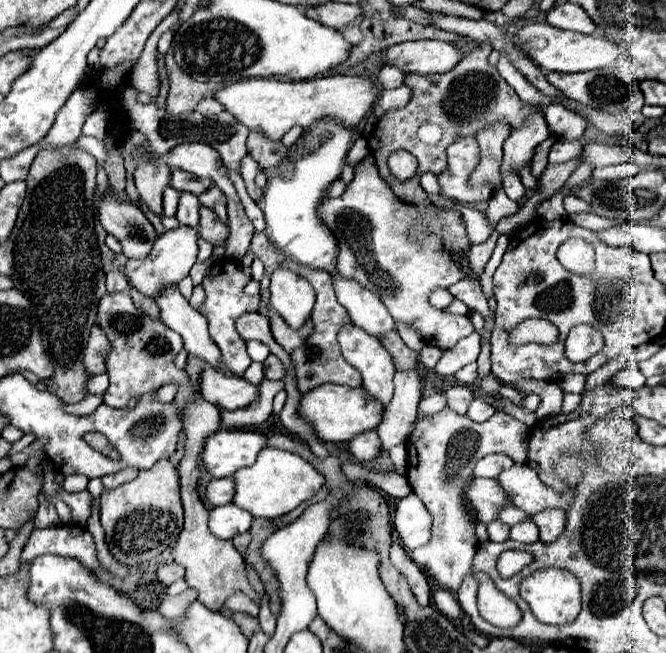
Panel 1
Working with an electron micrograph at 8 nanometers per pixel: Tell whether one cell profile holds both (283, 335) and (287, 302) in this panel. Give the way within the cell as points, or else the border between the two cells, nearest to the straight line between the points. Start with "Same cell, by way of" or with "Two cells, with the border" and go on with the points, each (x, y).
Two cells, with the border (273, 313), (279, 314), (283, 318), (283, 321), (285, 321), (285, 323), (287, 323), (287, 325), (294, 330), (304, 327), (308, 322), (311, 321)

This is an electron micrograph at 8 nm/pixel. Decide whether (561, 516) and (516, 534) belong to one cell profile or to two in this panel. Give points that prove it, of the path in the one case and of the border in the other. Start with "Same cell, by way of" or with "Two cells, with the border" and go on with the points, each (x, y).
Two cells, with the border (532, 520), (533, 523), (535, 523), (535, 525), (537, 525), (537, 527), (539, 528), (540, 540)

